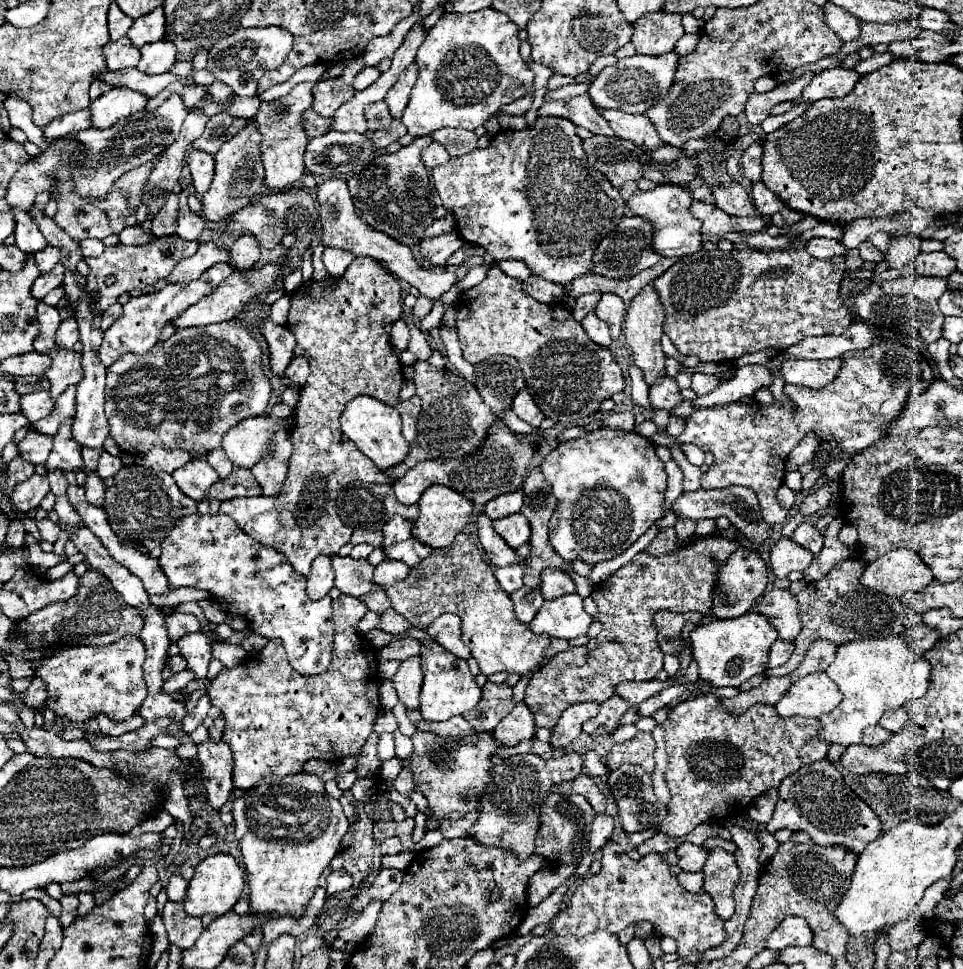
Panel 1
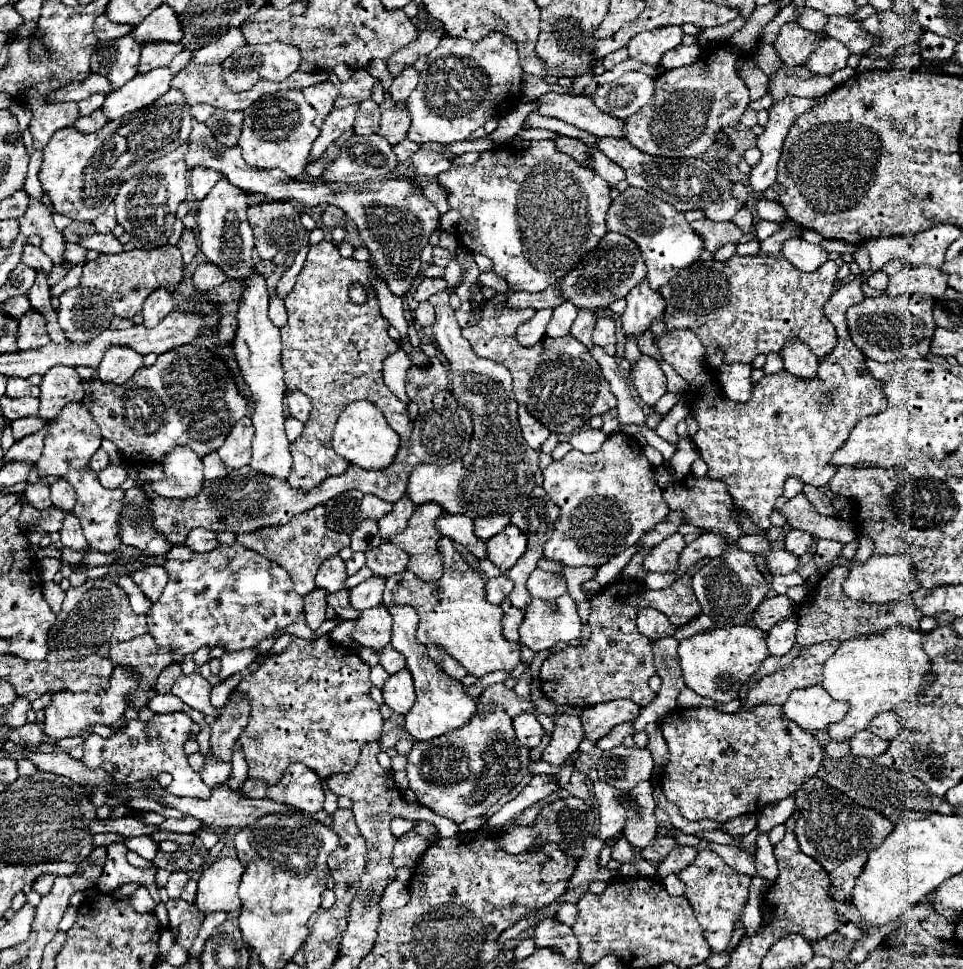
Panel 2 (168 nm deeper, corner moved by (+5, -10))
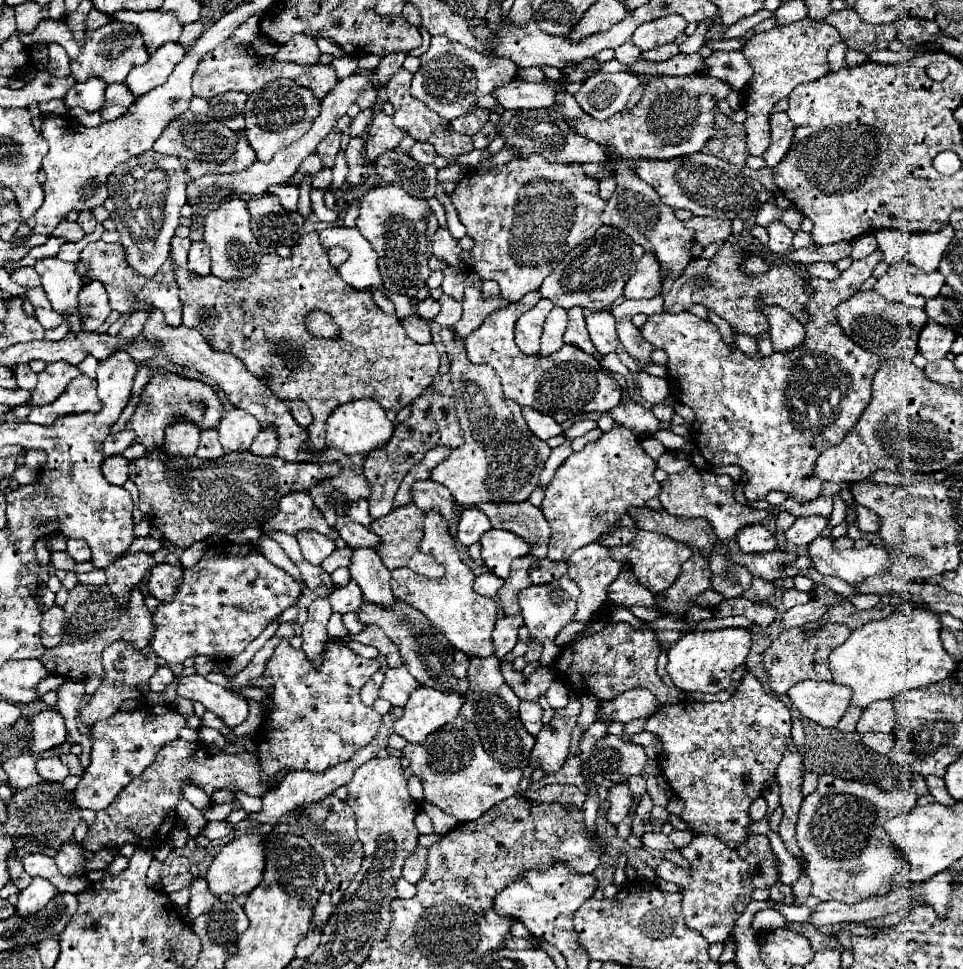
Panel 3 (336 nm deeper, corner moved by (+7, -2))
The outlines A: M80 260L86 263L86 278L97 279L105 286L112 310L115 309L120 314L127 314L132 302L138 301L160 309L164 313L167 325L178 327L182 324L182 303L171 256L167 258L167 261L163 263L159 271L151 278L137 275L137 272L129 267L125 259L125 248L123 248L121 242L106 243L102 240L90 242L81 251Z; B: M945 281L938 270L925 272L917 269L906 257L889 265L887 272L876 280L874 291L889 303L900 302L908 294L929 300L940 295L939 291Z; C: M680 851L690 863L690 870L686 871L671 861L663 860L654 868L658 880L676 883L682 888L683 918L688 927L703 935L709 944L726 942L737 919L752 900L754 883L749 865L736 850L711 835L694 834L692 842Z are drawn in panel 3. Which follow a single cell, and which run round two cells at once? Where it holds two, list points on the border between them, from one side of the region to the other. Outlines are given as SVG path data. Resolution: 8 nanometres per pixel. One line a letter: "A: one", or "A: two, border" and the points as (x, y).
A: one
B: one
C: one

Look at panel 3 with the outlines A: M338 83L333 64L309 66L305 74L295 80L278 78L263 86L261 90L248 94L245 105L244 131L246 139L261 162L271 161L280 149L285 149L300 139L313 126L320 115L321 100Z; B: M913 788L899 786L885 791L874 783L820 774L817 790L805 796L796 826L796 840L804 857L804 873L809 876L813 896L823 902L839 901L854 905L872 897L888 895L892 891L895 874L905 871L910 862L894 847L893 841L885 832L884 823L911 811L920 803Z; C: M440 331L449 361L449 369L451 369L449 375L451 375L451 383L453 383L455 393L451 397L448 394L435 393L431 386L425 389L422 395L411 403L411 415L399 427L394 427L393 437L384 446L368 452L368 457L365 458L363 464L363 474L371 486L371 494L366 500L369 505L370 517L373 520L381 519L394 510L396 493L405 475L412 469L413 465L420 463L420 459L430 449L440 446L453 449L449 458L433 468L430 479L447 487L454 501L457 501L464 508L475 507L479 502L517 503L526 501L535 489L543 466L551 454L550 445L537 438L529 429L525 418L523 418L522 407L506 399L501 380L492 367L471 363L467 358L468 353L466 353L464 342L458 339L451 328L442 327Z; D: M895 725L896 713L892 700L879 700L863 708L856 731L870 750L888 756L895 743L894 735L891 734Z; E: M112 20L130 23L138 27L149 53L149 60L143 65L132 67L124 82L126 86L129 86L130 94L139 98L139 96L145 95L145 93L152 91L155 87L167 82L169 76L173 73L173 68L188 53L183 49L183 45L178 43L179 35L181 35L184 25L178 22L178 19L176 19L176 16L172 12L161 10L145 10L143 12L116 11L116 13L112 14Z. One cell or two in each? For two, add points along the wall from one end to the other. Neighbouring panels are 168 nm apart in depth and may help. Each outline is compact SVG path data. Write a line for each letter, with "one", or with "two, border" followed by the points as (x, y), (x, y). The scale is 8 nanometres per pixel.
A: two, border (294, 80), (298, 85), (306, 86), (320, 100)
B: one
C: two, border (453, 397), (454, 409), (463, 439), (463, 442), (453, 449)
D: two, border (890, 733), (873, 731), (865, 732), (861, 735)
E: two, border (177, 42), (172, 40), (164, 42), (149, 56)

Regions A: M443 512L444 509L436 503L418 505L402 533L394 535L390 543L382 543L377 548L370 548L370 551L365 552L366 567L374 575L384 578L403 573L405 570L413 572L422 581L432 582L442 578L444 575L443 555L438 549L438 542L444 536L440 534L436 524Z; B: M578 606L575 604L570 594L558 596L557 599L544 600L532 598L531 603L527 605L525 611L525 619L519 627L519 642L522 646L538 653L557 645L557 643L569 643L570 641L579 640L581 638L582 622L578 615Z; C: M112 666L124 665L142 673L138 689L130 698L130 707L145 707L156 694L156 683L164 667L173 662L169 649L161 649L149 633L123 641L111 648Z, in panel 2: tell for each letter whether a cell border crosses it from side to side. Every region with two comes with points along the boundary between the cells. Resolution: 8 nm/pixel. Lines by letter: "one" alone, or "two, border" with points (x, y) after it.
A: two, border (390, 543), (400, 547), (407, 553), (409, 558), (407, 569)
B: one
C: one

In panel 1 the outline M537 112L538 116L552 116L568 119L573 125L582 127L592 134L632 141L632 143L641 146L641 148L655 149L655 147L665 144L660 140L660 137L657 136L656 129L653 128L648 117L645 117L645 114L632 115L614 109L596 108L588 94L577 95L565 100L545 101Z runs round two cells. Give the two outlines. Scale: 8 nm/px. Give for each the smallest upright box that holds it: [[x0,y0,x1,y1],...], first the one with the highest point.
[[537,94,617,138],[597,108,665,149]]

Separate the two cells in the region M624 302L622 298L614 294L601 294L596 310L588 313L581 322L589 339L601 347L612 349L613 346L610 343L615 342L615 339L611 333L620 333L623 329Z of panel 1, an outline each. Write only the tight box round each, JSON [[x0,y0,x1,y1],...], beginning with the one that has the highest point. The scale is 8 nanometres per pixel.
[[593,294,625,333],[581,312,615,349]]

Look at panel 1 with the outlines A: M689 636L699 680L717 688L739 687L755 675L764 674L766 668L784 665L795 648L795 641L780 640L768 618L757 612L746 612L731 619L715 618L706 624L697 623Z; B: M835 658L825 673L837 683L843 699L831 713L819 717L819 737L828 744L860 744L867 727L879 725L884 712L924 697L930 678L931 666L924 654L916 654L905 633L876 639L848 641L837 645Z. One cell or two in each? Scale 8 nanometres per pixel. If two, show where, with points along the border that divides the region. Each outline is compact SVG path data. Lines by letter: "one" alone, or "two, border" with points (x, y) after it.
A: two, border (779, 638), (769, 647), (768, 667)
B: one

